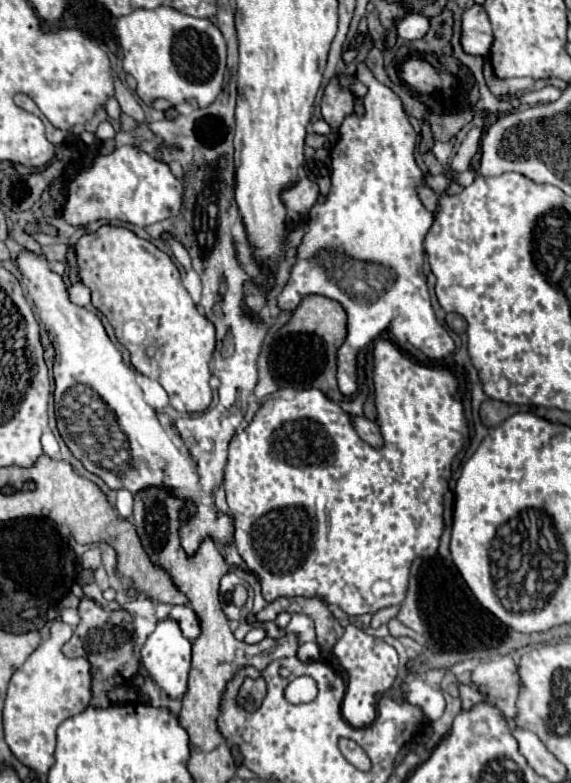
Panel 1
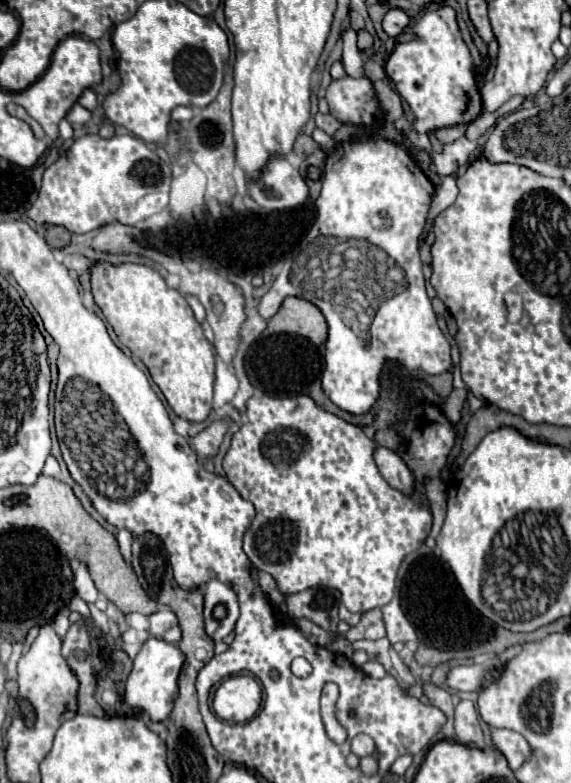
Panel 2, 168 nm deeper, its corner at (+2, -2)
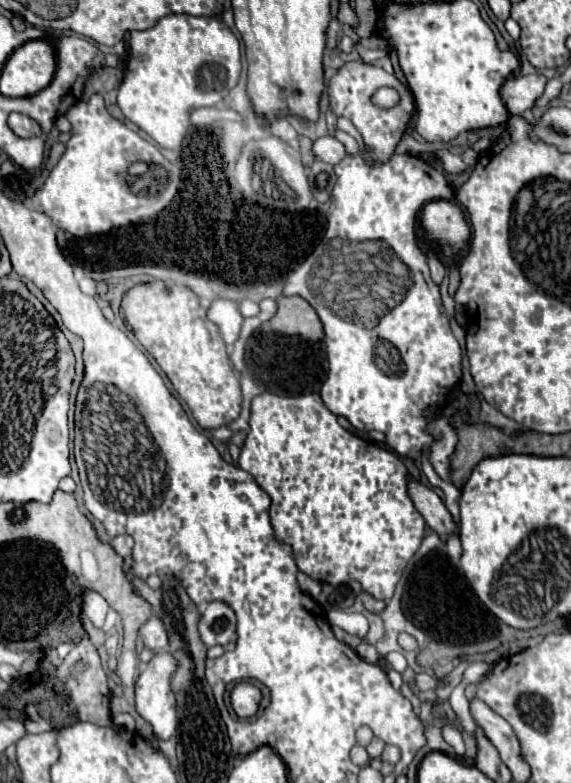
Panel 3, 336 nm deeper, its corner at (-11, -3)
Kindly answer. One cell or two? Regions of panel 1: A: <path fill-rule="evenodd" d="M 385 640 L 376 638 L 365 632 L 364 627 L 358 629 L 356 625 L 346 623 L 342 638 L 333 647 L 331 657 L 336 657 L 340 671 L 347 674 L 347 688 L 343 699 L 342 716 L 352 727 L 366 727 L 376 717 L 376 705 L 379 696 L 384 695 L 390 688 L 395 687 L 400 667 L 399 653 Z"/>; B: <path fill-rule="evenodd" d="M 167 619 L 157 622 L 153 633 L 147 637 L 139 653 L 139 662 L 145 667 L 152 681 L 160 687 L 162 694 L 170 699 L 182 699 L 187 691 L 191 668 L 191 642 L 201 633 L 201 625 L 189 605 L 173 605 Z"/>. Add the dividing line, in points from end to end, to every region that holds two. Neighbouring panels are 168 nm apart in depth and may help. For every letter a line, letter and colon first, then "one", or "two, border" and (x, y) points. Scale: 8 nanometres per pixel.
A: one
B: two, border (168, 618), (172, 618), (177, 623), (181, 633), (190, 642)

